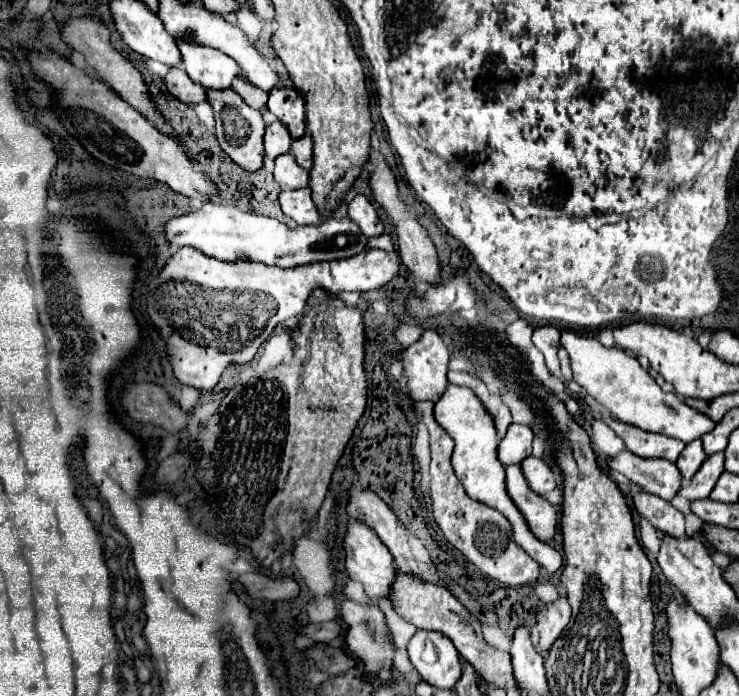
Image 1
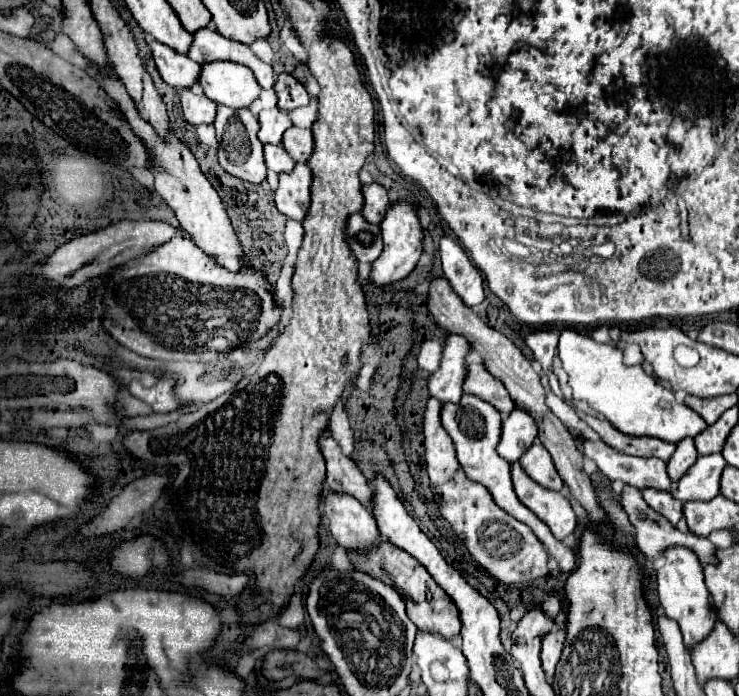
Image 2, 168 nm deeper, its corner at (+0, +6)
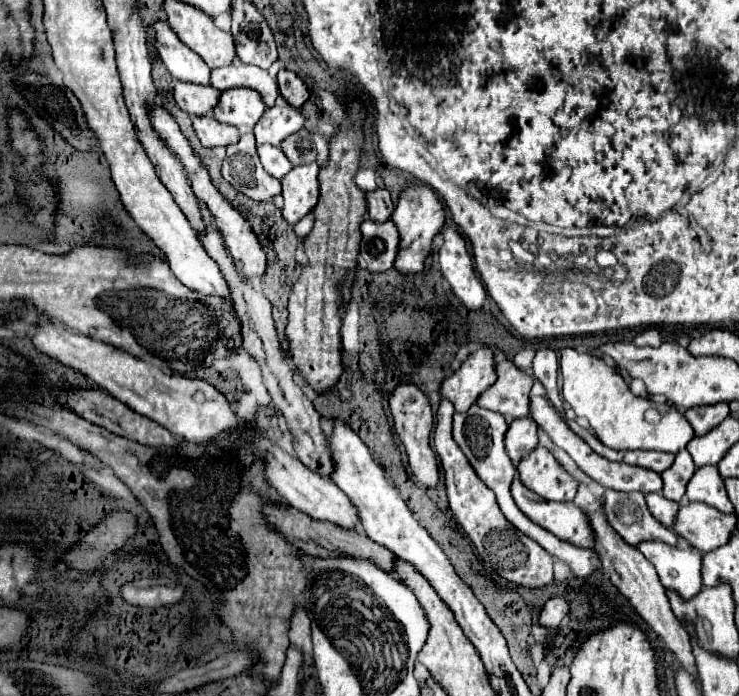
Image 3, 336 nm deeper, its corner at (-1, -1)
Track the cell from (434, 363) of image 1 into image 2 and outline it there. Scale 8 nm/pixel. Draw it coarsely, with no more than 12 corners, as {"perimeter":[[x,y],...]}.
{"perimeter":[[449,334],[443,360],[429,376],[429,392],[441,402],[459,402],[471,346]]}

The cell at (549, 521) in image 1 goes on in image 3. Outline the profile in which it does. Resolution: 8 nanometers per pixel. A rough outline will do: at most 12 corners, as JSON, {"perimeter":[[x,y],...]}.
{"perimeter":[[518,477],[512,495],[524,515],[558,539],[594,547],[574,503],[546,501]]}

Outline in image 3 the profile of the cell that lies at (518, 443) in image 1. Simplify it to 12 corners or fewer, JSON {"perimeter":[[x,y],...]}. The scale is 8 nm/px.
{"perimeter":[[524,417],[506,431],[514,465],[538,445],[538,425]]}

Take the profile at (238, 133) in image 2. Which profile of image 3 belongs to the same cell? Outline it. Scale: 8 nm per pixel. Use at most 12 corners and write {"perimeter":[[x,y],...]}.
{"perimeter":[[254,133],[226,147],[222,177],[254,201],[280,193]]}

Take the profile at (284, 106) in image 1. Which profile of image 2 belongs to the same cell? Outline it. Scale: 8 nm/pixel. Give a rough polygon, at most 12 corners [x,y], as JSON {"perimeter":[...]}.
{"perimeter":[[281,74],[275,92],[279,108],[295,110],[309,104],[305,86]]}

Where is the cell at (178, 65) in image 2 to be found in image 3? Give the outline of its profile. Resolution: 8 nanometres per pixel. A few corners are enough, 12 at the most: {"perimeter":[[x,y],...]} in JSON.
{"perimeter":[[176,81],[174,101],[190,115],[206,115],[218,89]]}

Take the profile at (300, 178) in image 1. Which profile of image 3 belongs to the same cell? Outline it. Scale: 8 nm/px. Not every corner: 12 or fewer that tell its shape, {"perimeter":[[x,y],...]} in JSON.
{"perimeter":[[260,145],[258,155],[276,179],[282,179],[290,169],[290,161],[280,147]]}

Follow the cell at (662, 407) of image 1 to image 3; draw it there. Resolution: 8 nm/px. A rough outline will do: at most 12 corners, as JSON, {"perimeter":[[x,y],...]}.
{"perimeter":[[562,349],[562,395],[612,449],[678,453],[694,429],[660,423],[618,369]]}

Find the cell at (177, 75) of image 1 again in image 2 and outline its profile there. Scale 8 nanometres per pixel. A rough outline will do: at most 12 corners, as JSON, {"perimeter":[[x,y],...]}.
{"perimeter":[[181,90],[191,126],[213,124],[217,104],[195,90]]}

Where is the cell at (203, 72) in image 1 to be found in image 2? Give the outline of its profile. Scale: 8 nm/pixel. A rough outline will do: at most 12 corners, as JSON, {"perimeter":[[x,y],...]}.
{"perimeter":[[205,62],[199,86],[209,100],[249,108],[261,92],[251,70]]}

